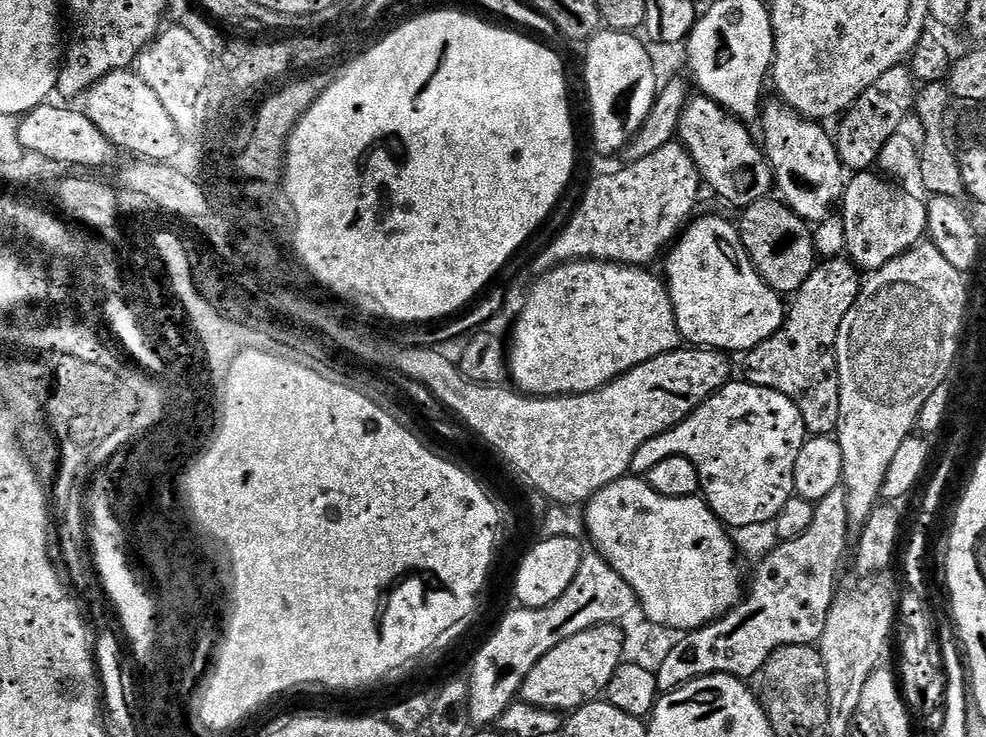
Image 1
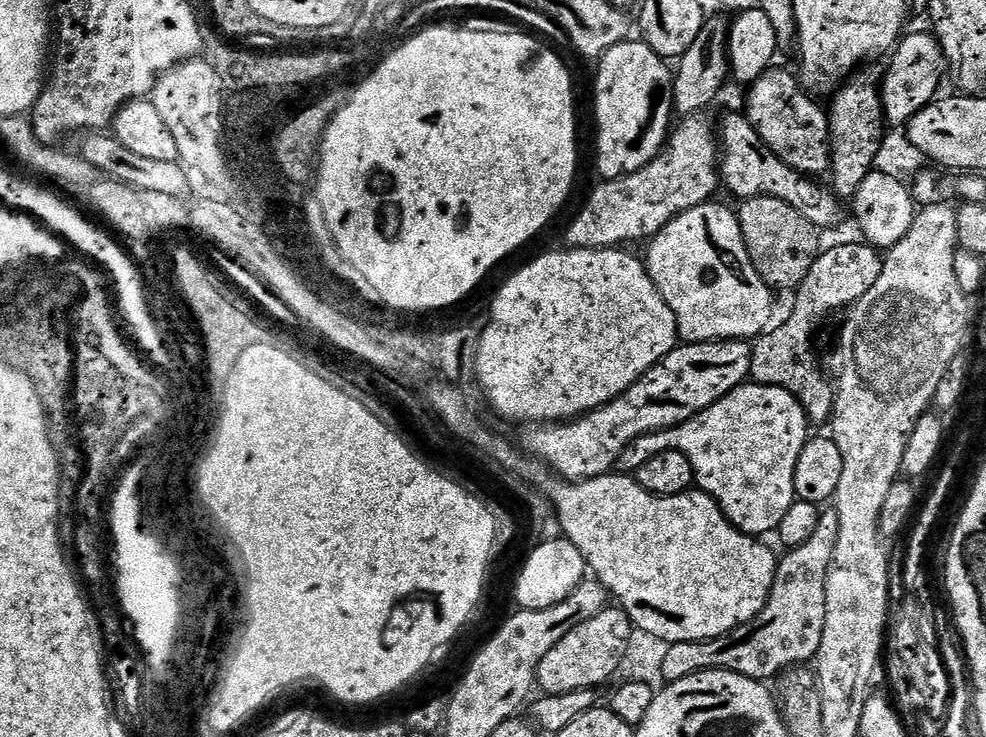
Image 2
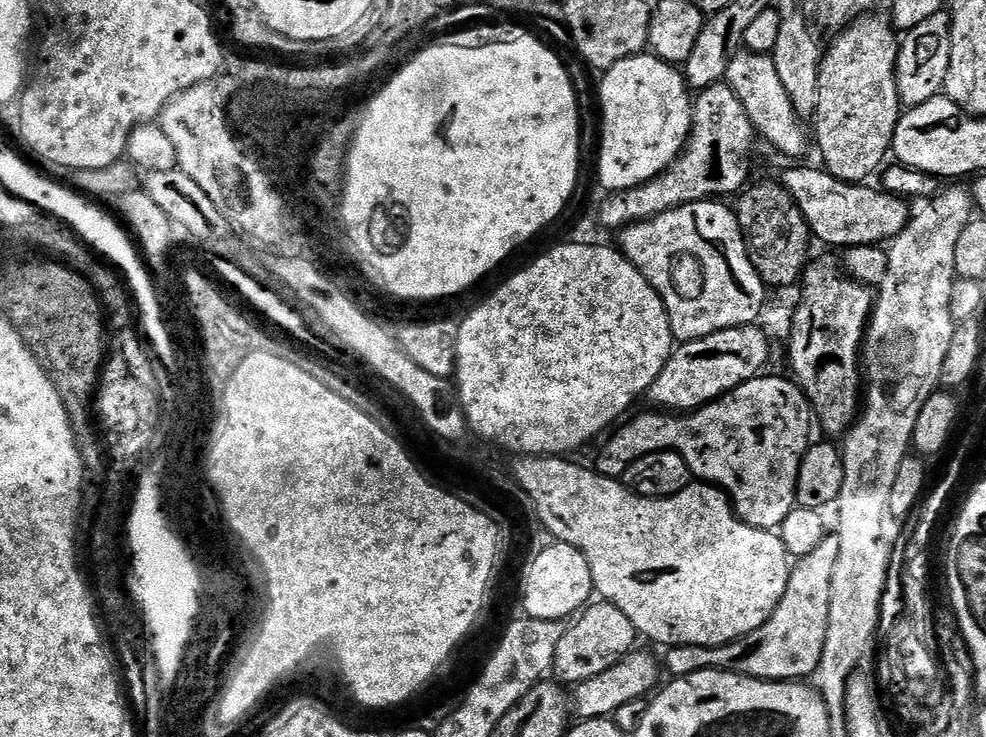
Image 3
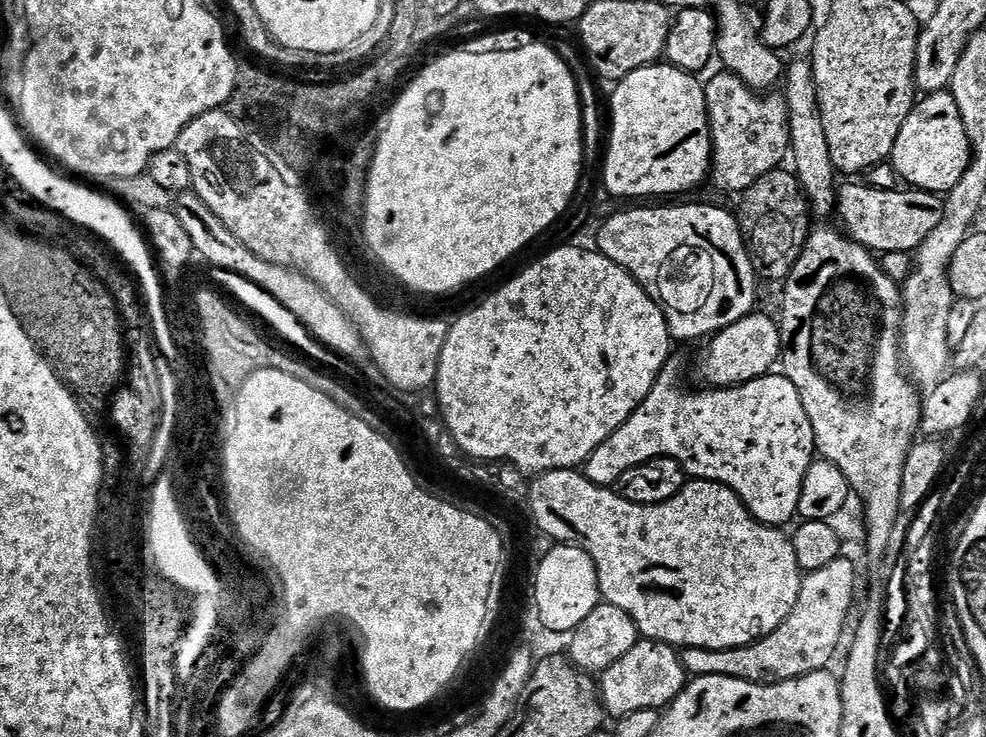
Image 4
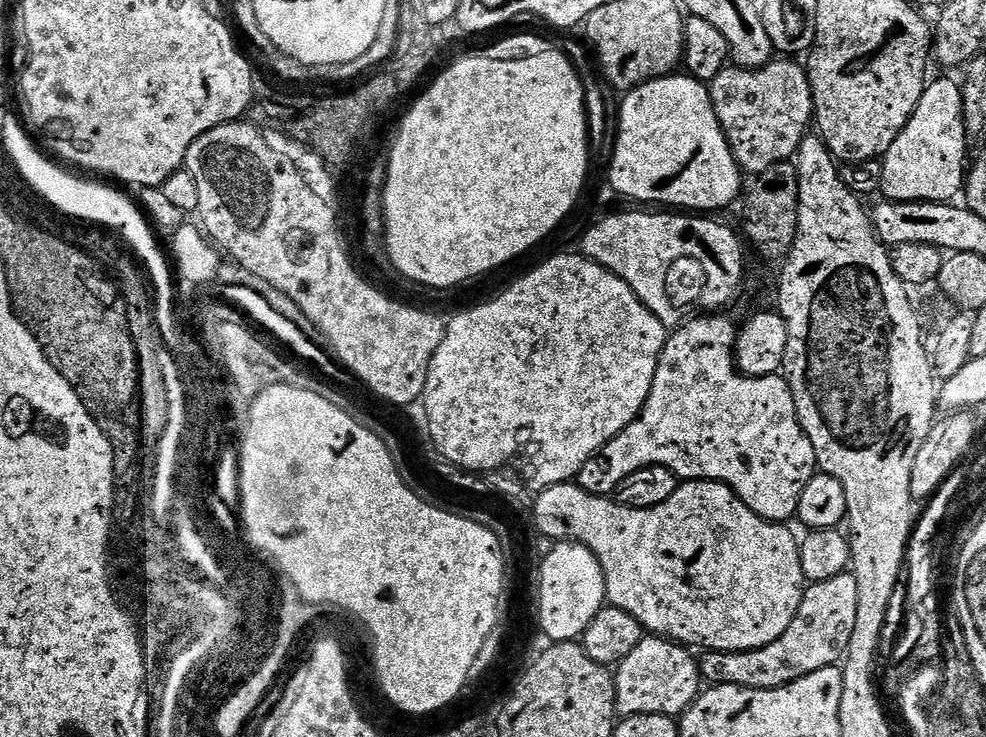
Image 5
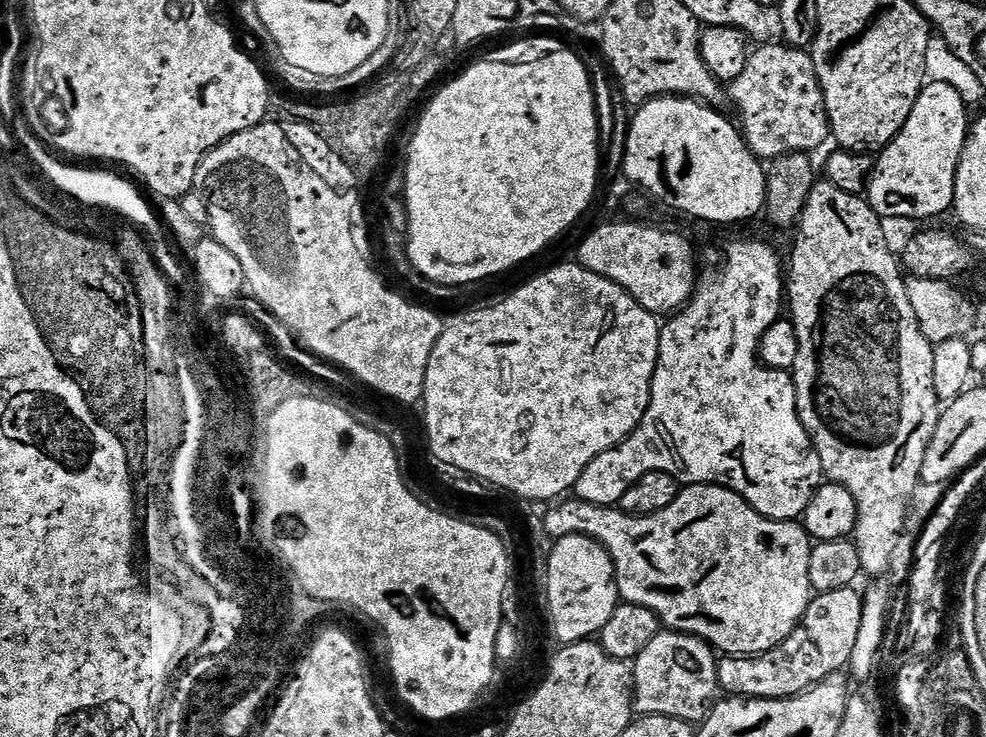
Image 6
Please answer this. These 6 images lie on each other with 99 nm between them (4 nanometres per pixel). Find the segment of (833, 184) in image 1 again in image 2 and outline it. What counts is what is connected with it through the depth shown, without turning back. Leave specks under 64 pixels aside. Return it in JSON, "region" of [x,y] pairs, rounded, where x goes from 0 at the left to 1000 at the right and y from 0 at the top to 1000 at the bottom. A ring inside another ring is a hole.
{"region":[[[784,91],[761,114],[757,156],[769,182],[805,231],[820,242],[832,242],[842,228],[840,153],[827,141],[825,132],[813,118],[810,107],[793,94]]]}

